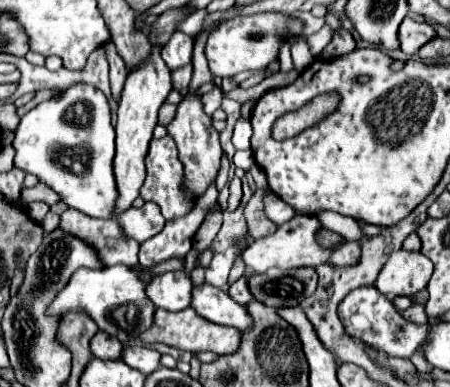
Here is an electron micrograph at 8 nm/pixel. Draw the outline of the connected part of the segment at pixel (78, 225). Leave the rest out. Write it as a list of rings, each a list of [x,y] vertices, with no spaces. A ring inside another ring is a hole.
[[[67,209],[61,215],[61,229],[71,231],[73,235],[91,243],[105,265],[127,265],[137,267],[139,243],[125,235],[119,223],[107,219],[91,219],[81,211]]]

